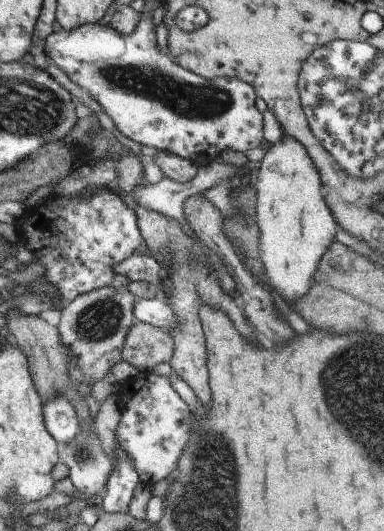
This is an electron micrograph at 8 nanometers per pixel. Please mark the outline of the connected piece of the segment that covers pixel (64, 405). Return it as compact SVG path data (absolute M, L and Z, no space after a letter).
M64 394L45 401L45 419L49 430L61 445L70 444L81 427L74 403Z

